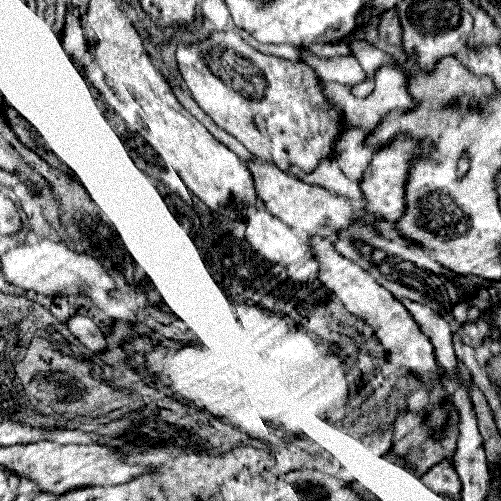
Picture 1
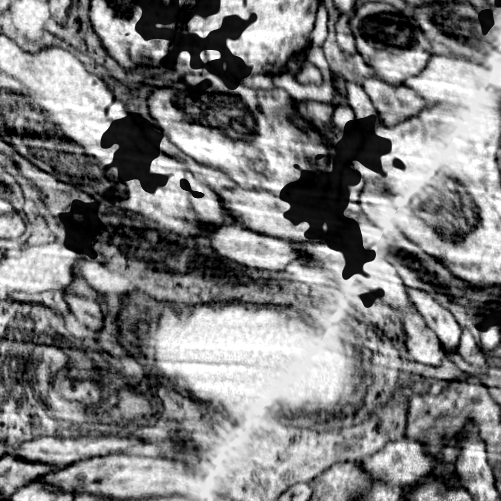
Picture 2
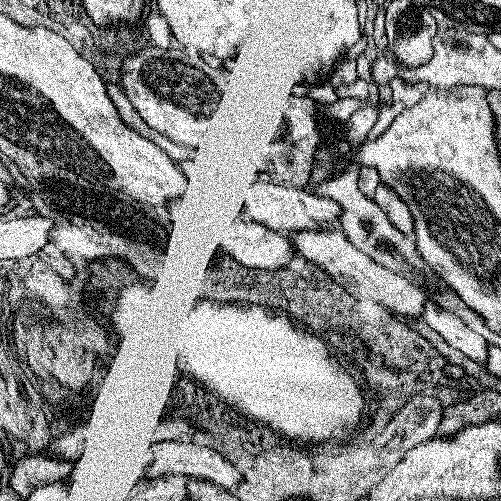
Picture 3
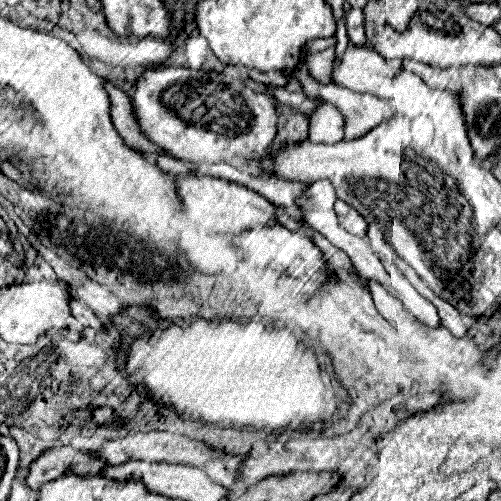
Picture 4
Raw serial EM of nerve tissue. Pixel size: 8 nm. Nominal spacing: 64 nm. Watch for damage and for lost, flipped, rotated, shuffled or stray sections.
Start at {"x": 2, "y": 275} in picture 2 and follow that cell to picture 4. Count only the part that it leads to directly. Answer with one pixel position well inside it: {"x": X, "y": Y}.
{"x": 22, "y": 314}

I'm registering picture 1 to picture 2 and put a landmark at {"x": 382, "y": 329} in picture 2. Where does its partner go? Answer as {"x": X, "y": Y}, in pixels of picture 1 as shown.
{"x": 356, "y": 339}

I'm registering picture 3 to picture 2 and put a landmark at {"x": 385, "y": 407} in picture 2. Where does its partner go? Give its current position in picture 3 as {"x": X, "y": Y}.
{"x": 409, "y": 423}

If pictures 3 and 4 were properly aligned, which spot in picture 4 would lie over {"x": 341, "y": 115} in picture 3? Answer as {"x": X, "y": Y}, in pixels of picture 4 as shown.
{"x": 311, "y": 111}

